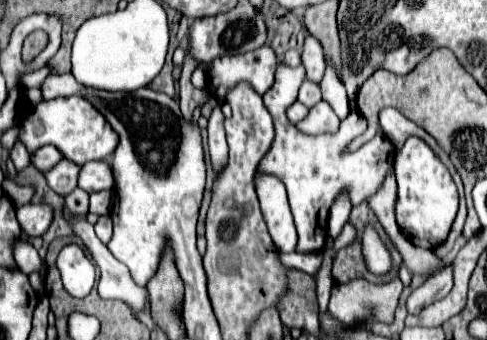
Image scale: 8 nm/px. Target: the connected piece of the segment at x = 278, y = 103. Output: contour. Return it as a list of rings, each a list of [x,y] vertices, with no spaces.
[[[279,63],[273,87],[263,95],[265,107],[273,115],[275,123],[275,143],[271,145],[269,153],[261,159],[259,169],[263,173],[271,173],[279,177],[289,195],[291,213],[295,217],[297,227],[297,253],[319,253],[327,241],[327,217],[329,209],[335,203],[341,191],[351,195],[351,203],[359,205],[363,199],[375,195],[391,167],[375,167],[375,147],[363,145],[355,153],[345,153],[345,145],[353,141],[363,129],[367,127],[367,119],[361,115],[349,115],[349,127],[341,127],[337,133],[319,133],[319,135],[305,135],[293,127],[287,119],[285,109],[297,99],[297,91],[305,81],[303,65],[299,67],[285,67]]]

